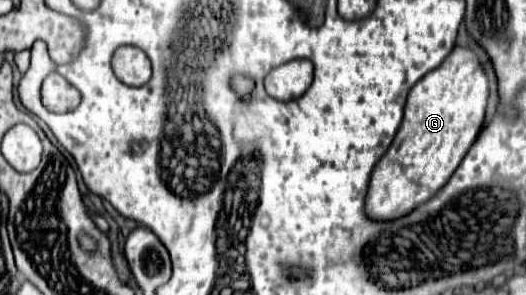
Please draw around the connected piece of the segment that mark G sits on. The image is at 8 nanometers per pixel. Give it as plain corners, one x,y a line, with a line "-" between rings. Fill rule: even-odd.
455,47
449,57
433,71
429,71
421,81
415,83
415,87
409,91
403,123
395,135
395,141
387,149
387,153
381,157
381,161
375,165
369,193
365,201
365,211
371,219
397,219
413,211
417,205
431,199
453,175
453,171
463,161
465,153
473,145
487,109
489,99
489,79
487,73
479,61
479,57
467,49
467,47

